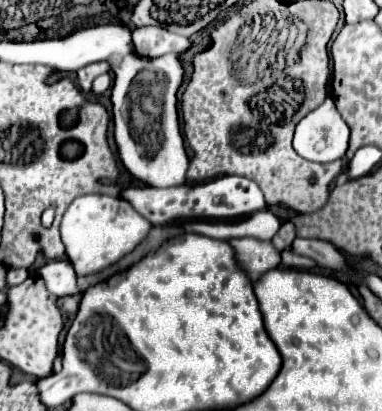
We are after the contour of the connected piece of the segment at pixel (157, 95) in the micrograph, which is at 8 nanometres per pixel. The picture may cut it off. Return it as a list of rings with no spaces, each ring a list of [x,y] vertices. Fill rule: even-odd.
[[[95,25],[85,27],[85,33],[89,33],[89,63],[109,61],[115,73],[115,87],[111,93],[115,121],[113,135],[123,167],[131,177],[149,187],[183,185],[189,159],[177,121],[177,91],[185,75],[179,55],[167,53],[157,59],[139,57],[131,51],[129,37],[125,41],[125,25]]]

